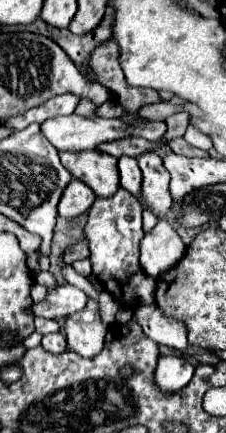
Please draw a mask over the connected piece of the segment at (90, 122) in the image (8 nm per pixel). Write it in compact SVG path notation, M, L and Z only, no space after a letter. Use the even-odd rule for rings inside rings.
M76 114L70 116L56 116L46 120L40 126L42 134L48 138L48 142L56 148L56 150L68 150L68 152L78 152L78 150L94 150L98 144L102 142L112 142L118 138L126 138L126 136L142 136L150 142L160 142L166 134L166 122L150 122L150 120L142 120L140 126L126 126L122 120L106 120L106 118L82 118Z

